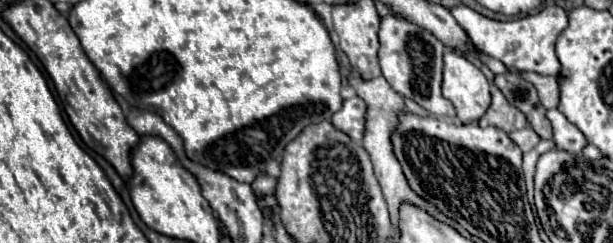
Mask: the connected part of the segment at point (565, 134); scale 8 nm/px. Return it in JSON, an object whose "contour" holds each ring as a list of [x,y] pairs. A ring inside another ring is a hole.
{"contour":[[[548,109],[546,117],[552,123],[552,129],[554,129],[552,141],[556,143],[556,147],[570,153],[580,153],[580,149],[586,145],[584,135],[558,109]]]}

